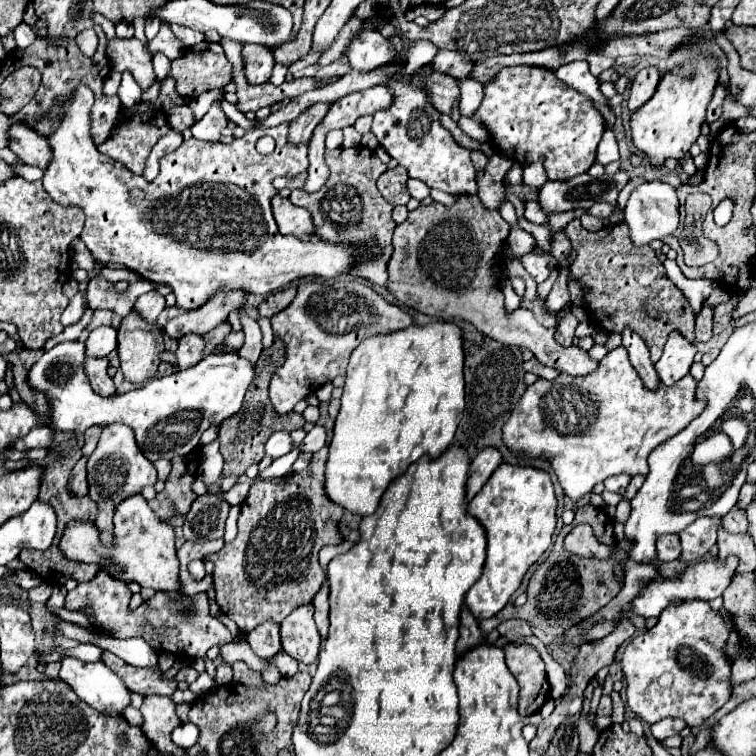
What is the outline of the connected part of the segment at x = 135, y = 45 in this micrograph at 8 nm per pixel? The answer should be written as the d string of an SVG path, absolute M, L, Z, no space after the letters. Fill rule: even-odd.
M109 39L107 59L113 71L131 71L141 89L147 89L155 81L149 49L137 39Z

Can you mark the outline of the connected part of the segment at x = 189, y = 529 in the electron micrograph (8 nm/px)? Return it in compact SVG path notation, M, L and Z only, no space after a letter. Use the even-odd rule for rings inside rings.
M203 495L197 497L191 505L191 511L185 517L183 533L187 541L203 543L223 537L225 519L227 519L229 503L219 499L219 495Z

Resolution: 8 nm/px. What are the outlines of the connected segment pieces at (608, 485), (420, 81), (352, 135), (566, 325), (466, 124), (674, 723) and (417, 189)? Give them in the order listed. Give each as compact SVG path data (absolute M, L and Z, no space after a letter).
M613 475L613 477L605 479L605 489L623 495L625 489L627 489L627 485L629 485L629 479L631 479L629 475Z
M431 65L419 67L411 75L411 85L425 91L425 95L429 97L429 103L437 107L437 111L447 113L447 115L451 113L451 107L455 105L455 99L459 97L459 87L455 79L433 69Z
M345 127L343 129L343 135L345 135L345 141L343 141L343 147L357 147L361 143L361 133L355 131L355 127Z
M571 305L563 307L563 317L561 317L559 327L557 327L557 331L555 331L555 339L557 339L557 343L561 343L561 345L565 345L565 347L573 345L573 337L575 337L575 329L577 329L577 325L579 325L579 321L577 321L577 317L573 315Z
M461 116L457 123L460 129L471 138L478 140L481 143L488 141L489 137L487 130L474 119Z
M663 719L663 721L657 721L651 725L651 733L657 741L663 741L671 735L679 735L679 731L685 727L685 721L683 719Z
M409 179L407 187L409 187L409 193L411 193L411 197L415 197L415 199L419 199L419 201L427 199L427 197L429 197L429 193L431 193L431 189L429 189L425 183L417 181L417 179Z

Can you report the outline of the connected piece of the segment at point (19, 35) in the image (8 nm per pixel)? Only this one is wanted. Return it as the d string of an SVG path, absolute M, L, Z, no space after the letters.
M21 23L21 25L15 29L15 41L17 41L17 45L19 45L21 49L27 49L27 47L35 41L33 31L31 31L31 27L29 27L27 23Z

